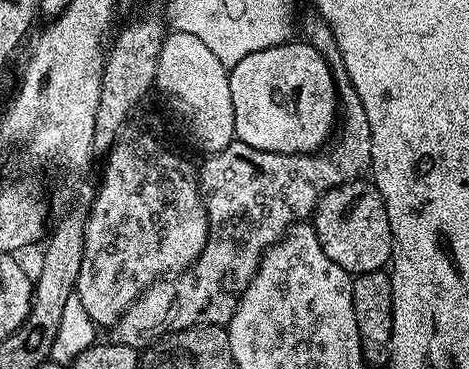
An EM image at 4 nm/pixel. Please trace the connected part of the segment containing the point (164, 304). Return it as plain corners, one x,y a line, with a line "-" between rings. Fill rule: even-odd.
310,16
303,21
301,37
326,59
331,69
341,106
341,128
325,151
270,153
236,139
221,151
204,156
197,176
207,212
205,247
198,259
182,273
154,281
140,293
115,322
114,344
143,351
168,335
194,325
228,325
239,306
240,296
259,269
264,252
298,222
295,221
298,217
310,218
326,190
358,181
368,172
371,163
369,115
365,115
365,107
351,85
331,28
322,17

